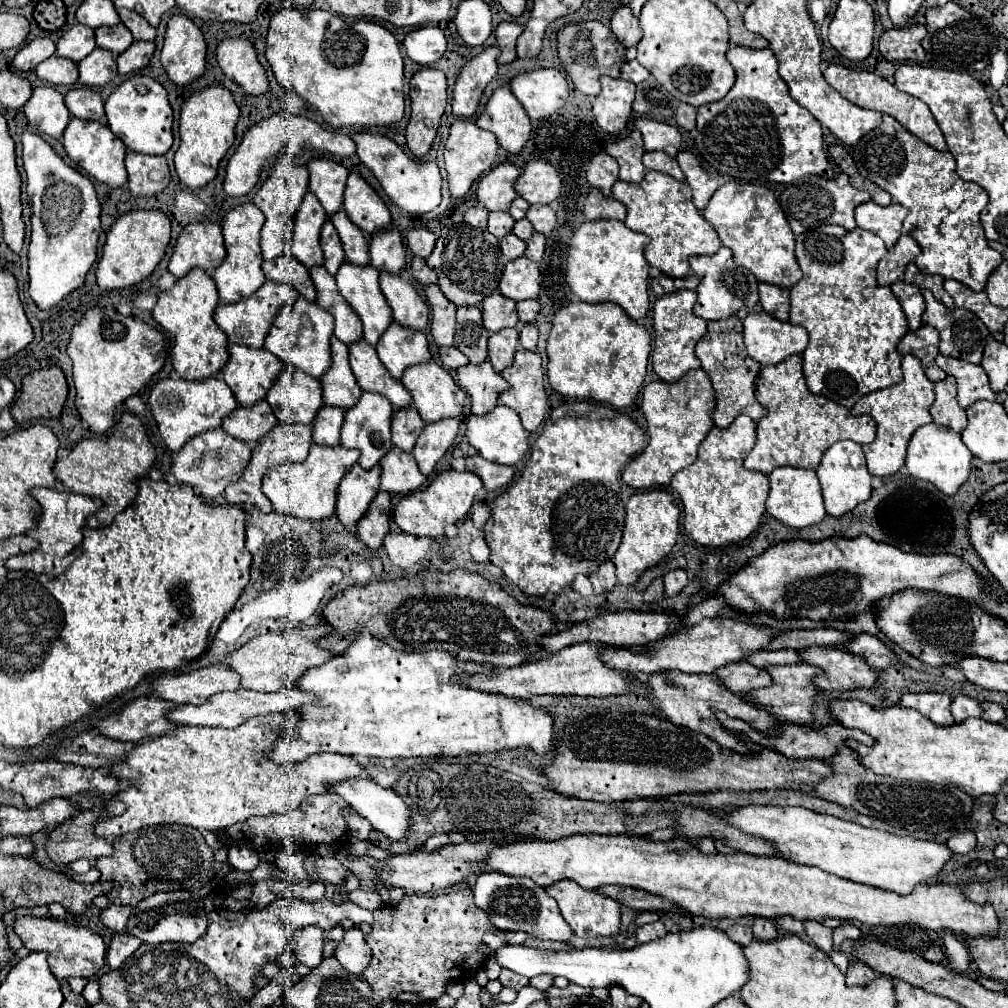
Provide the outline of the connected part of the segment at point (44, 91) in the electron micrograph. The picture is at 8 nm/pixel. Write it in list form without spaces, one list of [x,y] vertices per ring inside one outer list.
[[[34,87],[32,99],[24,105],[28,123],[38,131],[62,139],[62,133],[70,121],[70,111],[64,105],[64,95],[54,87]]]

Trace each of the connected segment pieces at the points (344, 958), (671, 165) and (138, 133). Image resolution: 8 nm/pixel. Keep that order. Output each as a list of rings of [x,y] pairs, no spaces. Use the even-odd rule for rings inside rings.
[[[352,927],[344,933],[342,941],[338,943],[334,957],[340,961],[340,965],[346,971],[350,971],[354,975],[360,975],[368,967],[372,951],[370,951],[362,931],[358,927]]]
[[[648,151],[648,153],[644,153],[644,159],[642,159],[642,161],[644,161],[644,167],[646,167],[648,171],[650,171],[650,169],[662,171],[662,173],[668,173],[670,177],[678,179],[678,181],[684,181],[684,173],[680,171],[676,159],[664,155],[662,151]]]
[[[132,75],[124,83],[120,83],[106,101],[106,117],[110,131],[124,141],[128,151],[164,155],[172,147],[172,107],[168,103],[166,89],[152,77]],[[138,85],[146,85],[150,91],[146,95],[138,95]]]

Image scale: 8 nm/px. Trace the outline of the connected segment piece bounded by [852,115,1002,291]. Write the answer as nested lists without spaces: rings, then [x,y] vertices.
[[[882,115],[882,123],[852,147],[852,157],[860,175],[872,179],[872,183],[910,209],[910,215],[904,219],[904,231],[922,247],[922,253],[914,259],[918,269],[928,275],[956,279],[972,291],[984,291],[990,273],[1002,263],[1002,255],[988,247],[980,223],[980,211],[988,203],[988,193],[956,175],[952,153],[922,143],[894,117]]]

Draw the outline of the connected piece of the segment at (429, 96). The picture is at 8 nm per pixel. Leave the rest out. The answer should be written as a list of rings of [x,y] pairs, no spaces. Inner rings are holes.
[[[420,69],[412,75],[410,81],[410,101],[412,101],[412,113],[406,127],[406,143],[410,151],[416,157],[424,157],[436,137],[436,129],[440,125],[440,117],[446,107],[446,75],[438,69]]]

